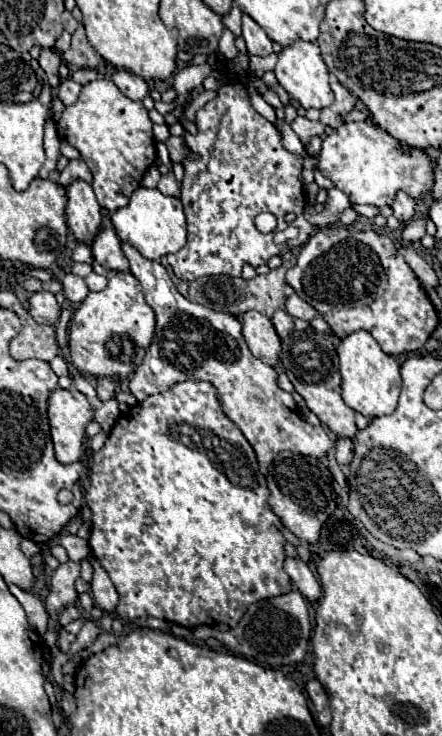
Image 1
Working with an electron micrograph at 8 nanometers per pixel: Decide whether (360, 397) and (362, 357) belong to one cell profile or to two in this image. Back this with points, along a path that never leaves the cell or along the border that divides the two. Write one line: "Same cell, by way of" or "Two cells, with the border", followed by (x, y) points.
Same cell, by way of (355, 376)

